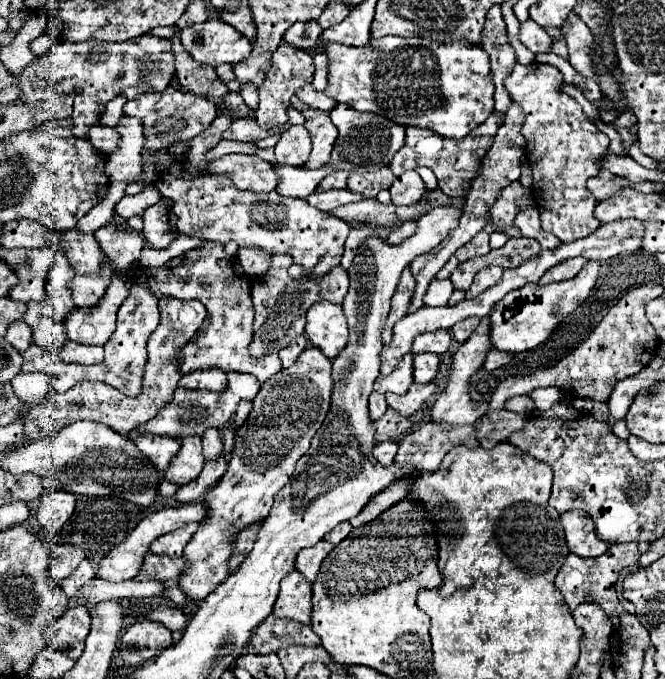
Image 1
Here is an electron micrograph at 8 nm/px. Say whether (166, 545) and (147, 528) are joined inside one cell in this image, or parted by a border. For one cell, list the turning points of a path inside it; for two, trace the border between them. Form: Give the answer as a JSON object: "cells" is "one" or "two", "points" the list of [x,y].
{"cells":"two","points":[[150,552],[151,544],[162,535],[180,529],[180,527],[184,527],[188,523],[196,522],[200,524]]}

